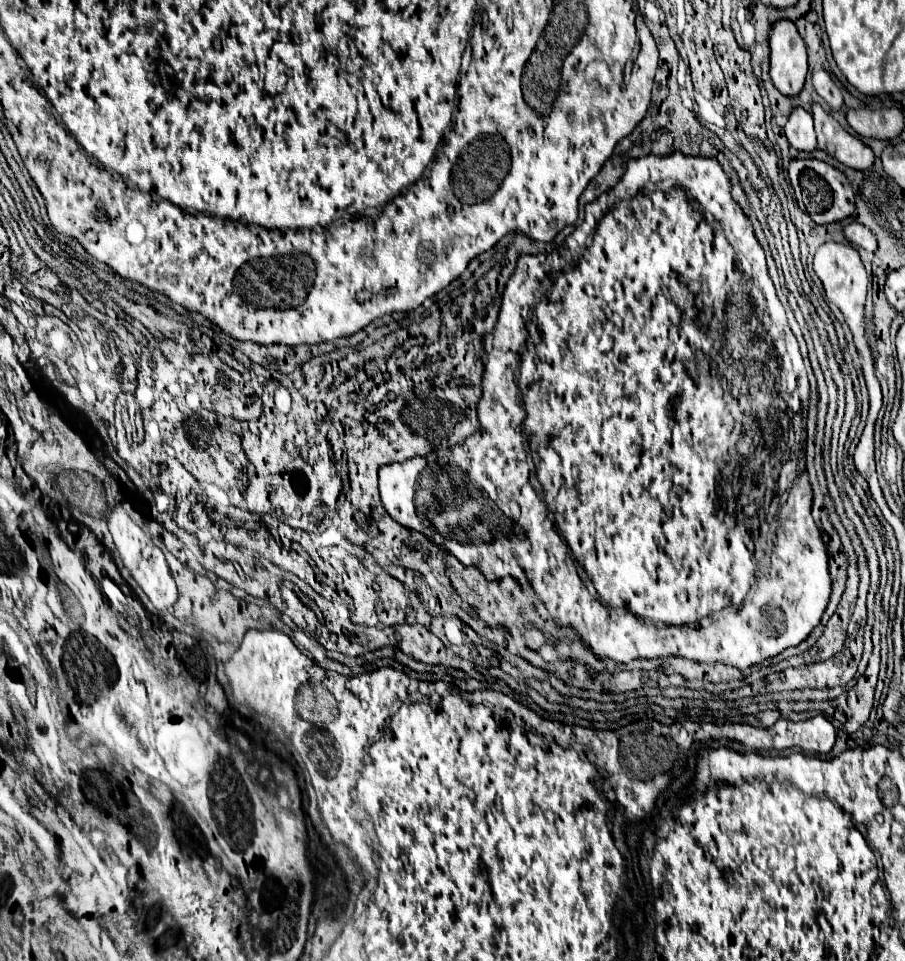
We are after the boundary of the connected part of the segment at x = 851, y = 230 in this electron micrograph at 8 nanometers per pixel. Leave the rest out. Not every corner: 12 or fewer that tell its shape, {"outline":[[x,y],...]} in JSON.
{"outline":[[859,222],[843,228],[847,242],[867,252],[875,252],[877,240]]}

